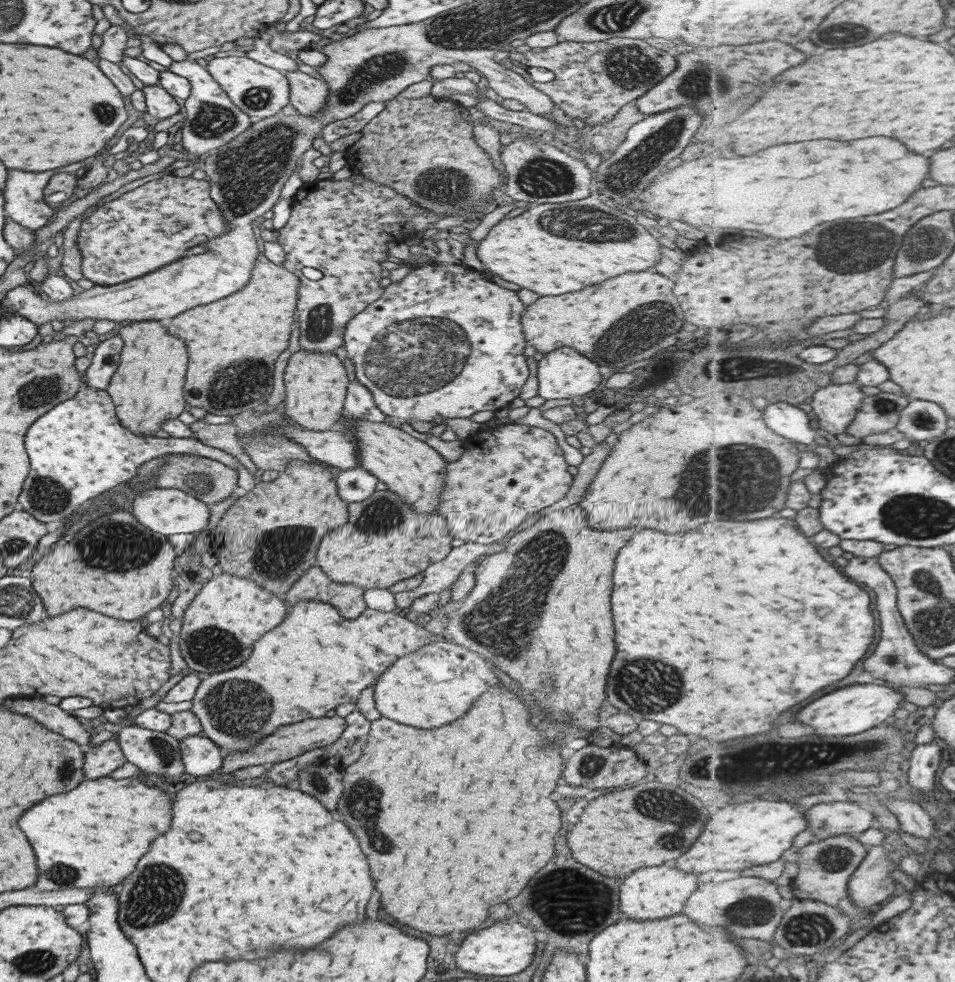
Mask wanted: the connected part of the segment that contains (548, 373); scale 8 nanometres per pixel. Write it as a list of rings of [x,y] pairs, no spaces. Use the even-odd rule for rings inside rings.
[[[562,347],[553,350],[538,357],[536,364],[537,396],[541,396],[545,400],[563,400],[563,398],[588,396],[601,382],[601,376],[597,369],[596,363],[580,356],[571,348]]]

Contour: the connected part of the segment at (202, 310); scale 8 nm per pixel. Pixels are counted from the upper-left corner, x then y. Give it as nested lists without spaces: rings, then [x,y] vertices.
[[[257,252],[257,258],[255,264],[253,264],[253,270],[251,270],[251,276],[249,276],[249,282],[245,284],[241,290],[233,292],[232,295],[225,296],[224,299],[219,299],[217,302],[213,301],[209,304],[202,304],[181,312],[178,316],[168,320],[168,326],[166,332],[173,337],[179,338],[184,343],[186,354],[189,356],[187,360],[187,368],[184,377],[184,386],[182,389],[182,395],[184,401],[189,406],[195,406],[195,408],[203,408],[205,412],[209,414],[217,414],[217,416],[234,416],[235,414],[243,414],[247,410],[253,410],[260,405],[264,405],[265,400],[269,397],[272,391],[273,384],[273,362],[277,360],[277,356],[281,354],[288,347],[288,338],[290,336],[291,324],[295,318],[295,306],[297,304],[297,286],[299,286],[299,279],[287,269],[282,266],[273,264],[268,258],[265,258],[261,252]]]

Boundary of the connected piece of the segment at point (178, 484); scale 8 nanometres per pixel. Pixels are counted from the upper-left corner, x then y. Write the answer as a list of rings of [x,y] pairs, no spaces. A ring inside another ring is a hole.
[[[169,455],[170,460],[159,468],[155,479],[157,488],[175,488],[195,497],[206,505],[225,500],[231,492],[238,491],[238,473],[222,463],[198,455]]]

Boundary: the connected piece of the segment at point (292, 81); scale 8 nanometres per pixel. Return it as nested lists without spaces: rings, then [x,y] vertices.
[[[301,71],[283,72],[289,83],[288,103],[297,113],[311,118],[325,106],[327,85],[323,80],[315,79]]]

